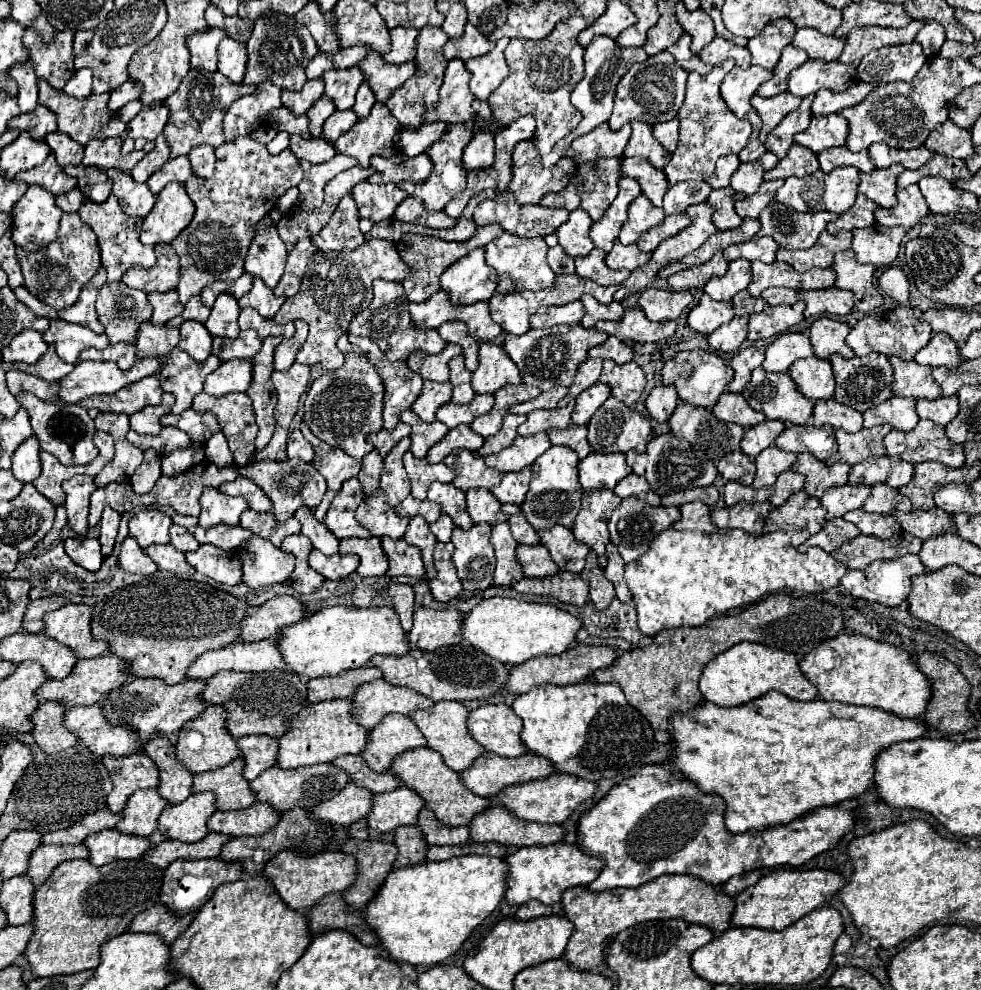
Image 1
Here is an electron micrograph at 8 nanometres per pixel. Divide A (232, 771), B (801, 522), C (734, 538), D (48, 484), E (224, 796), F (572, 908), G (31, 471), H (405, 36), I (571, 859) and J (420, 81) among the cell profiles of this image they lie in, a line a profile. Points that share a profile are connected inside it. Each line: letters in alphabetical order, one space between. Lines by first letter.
A E
B
C
D
F
G
H
I
J

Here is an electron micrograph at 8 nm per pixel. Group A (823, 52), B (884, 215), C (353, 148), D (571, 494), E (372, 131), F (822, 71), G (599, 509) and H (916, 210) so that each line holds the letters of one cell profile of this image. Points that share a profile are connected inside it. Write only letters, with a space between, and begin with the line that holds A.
A
B H
C E
D
F
G

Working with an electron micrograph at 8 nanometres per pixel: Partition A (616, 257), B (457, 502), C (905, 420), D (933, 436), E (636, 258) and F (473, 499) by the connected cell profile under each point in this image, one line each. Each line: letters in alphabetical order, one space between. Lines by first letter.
A E
B
C
D
F

